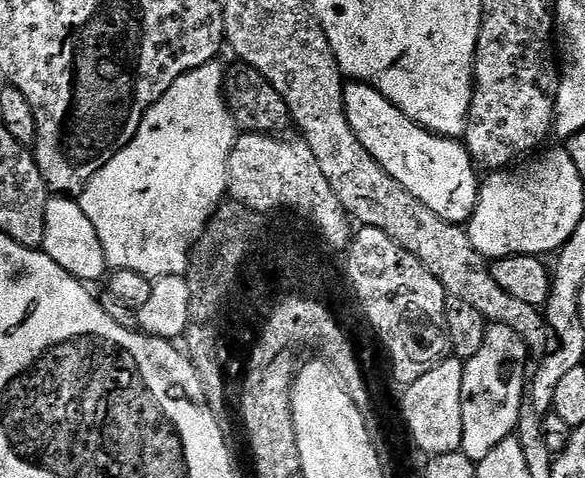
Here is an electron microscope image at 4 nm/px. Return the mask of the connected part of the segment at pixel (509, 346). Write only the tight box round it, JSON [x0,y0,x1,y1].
[460,323,530,461]

